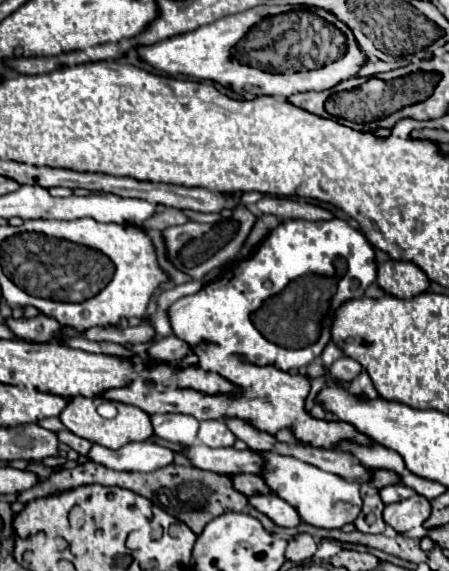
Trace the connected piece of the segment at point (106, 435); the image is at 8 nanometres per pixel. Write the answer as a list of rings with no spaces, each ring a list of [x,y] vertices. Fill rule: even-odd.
[[[73,397],[59,417],[61,417],[63,425],[71,433],[75,433],[75,435],[79,435],[83,439],[89,439],[89,441],[93,441],[97,445],[109,447],[109,449],[119,449],[119,447],[123,447],[129,441],[145,441],[145,439],[149,439],[153,435],[151,417],[145,411],[141,411],[139,407],[125,405],[125,403],[115,403],[117,415],[113,419],[103,419],[97,413],[97,407],[101,403],[103,403],[101,397],[91,397],[91,399],[87,399],[87,397]]]

